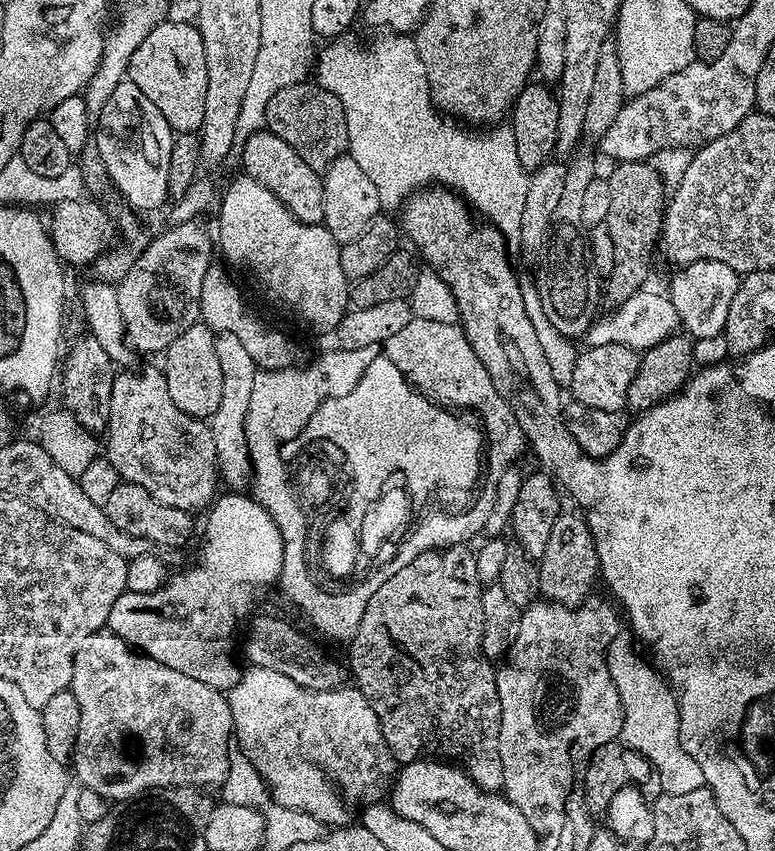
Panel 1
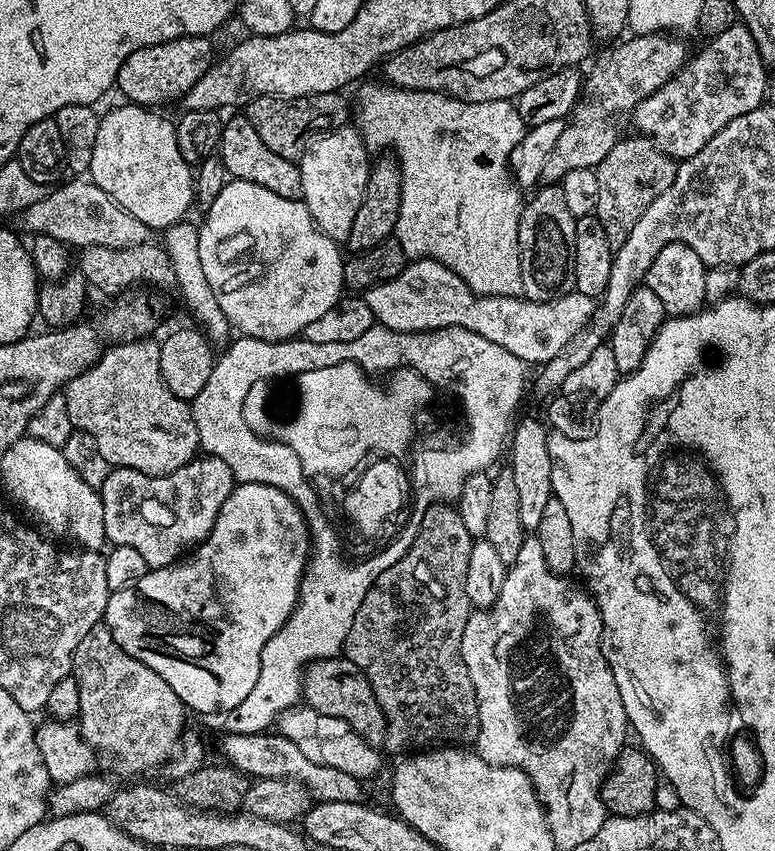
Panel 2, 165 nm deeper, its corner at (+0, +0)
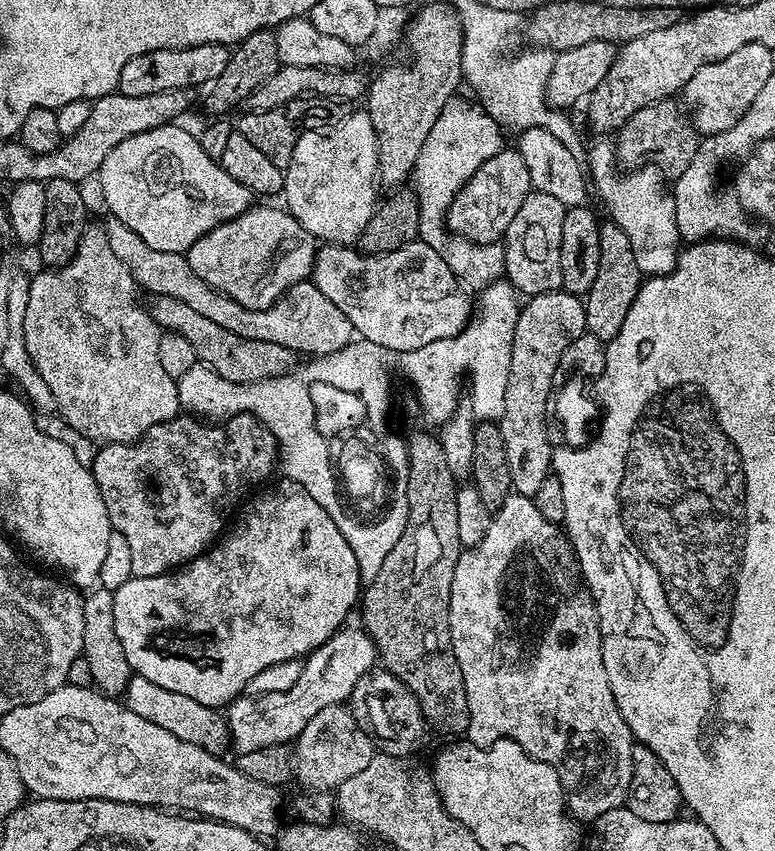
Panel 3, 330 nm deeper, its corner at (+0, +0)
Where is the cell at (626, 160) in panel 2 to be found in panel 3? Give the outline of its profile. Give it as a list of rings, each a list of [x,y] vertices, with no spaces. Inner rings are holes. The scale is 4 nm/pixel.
[[[669,98],[650,106],[642,106],[638,114],[634,114],[618,129],[614,136],[614,147],[617,161],[625,169],[635,170],[664,164],[663,171],[669,177],[675,178],[682,174],[682,170],[686,170],[686,166],[690,166],[702,137],[686,115],[685,109],[679,103],[676,105],[676,102]]]

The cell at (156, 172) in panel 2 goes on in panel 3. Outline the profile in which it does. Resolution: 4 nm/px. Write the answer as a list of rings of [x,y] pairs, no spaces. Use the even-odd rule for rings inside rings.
[[[176,122],[163,124],[154,130],[146,130],[146,134],[134,134],[134,138],[126,138],[126,142],[118,142],[118,146],[106,154],[98,181],[104,204],[112,211],[111,219],[130,226],[130,230],[134,230],[146,246],[154,246],[154,250],[187,253],[198,238],[253,207],[254,194],[246,190],[242,182],[234,182],[220,162],[212,160],[210,154],[202,150],[199,139],[180,126]]]

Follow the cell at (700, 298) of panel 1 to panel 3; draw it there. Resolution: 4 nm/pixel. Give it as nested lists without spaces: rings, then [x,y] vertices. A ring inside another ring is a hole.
[[[596,138],[596,141],[587,145],[587,150],[586,168],[591,183],[595,191],[596,188],[600,191],[600,200],[608,207],[607,215],[615,224],[622,226],[622,230],[626,230],[638,270],[645,277],[664,276],[672,272],[682,251],[682,241],[676,221],[674,192],[669,185],[668,188],[664,185],[665,177],[652,166],[621,170],[616,165],[616,149],[611,139]]]

